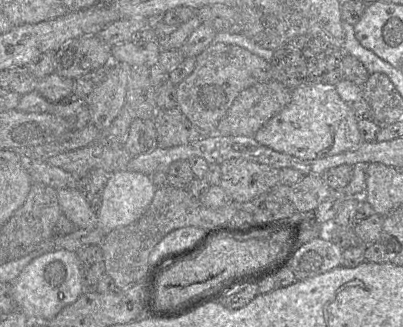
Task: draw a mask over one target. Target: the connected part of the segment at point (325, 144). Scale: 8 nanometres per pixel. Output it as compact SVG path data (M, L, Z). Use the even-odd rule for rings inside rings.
M305 85L291 90L289 103L254 137L260 144L275 151L313 160L358 148L364 142L358 122L352 105L342 99L335 87Z

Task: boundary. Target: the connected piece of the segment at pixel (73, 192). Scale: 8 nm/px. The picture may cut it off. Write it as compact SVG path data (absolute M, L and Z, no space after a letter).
M60 189L57 194L63 215L77 229L94 229L98 226L92 204L79 189Z

